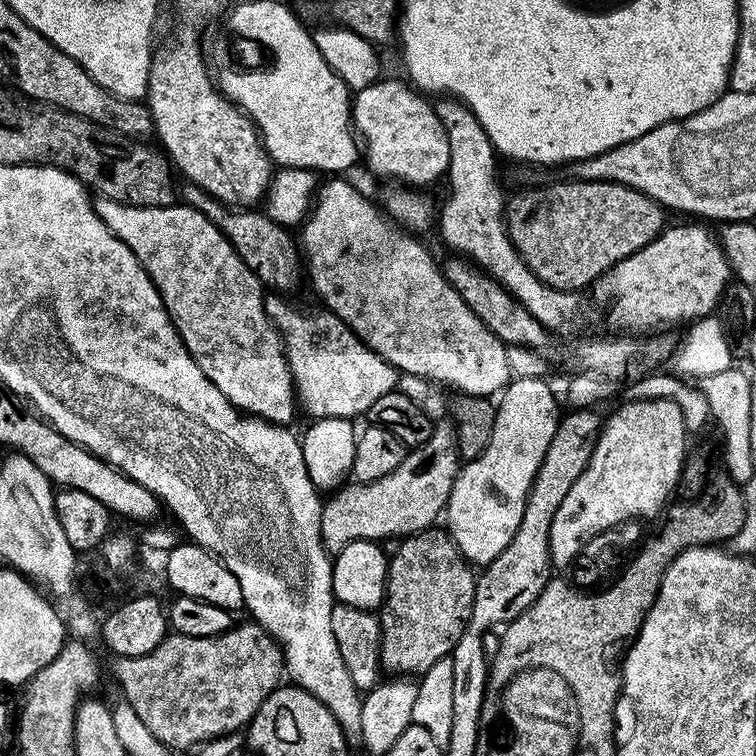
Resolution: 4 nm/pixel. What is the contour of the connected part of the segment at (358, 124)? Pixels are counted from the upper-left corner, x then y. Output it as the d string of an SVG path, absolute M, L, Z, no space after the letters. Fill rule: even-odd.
M380 78L351 97L352 122L362 141L362 160L374 175L389 176L396 180L392 182L404 186L432 184L447 173L450 142L446 142L446 130L433 101L401 80Z

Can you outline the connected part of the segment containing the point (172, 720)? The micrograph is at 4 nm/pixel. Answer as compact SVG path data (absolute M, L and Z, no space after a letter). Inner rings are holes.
M255 622L247 623L237 623L214 637L169 634L158 647L150 650L150 654L142 654L138 658L122 656L115 661L119 691L129 700L130 706L152 735L169 750L192 750L207 740L216 740L243 729L252 723L254 714L262 702L266 702L268 695L281 687L286 672L283 650L265 628Z

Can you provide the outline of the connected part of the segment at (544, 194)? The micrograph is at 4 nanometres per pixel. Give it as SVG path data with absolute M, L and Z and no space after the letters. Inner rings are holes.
M567 179L557 184L544 184L541 188L528 188L517 196L509 195L504 206L504 222L518 254L543 284L559 292L576 292L595 284L603 272L608 272L615 264L655 240L666 227L666 212L645 192L625 184L605 180Z

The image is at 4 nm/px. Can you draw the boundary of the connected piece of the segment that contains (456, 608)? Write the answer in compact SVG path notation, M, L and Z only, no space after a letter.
M433 526L416 532L413 536L403 537L397 544L400 545L396 553L391 553L388 561L388 585L384 591L384 603L378 609L380 667L393 677L404 678L409 674L423 674L430 670L430 666L434 666L434 662L451 657L472 613L477 573L462 550L458 550L452 535L443 527Z

